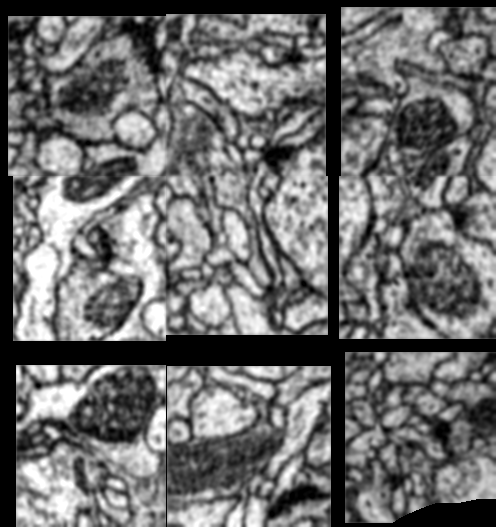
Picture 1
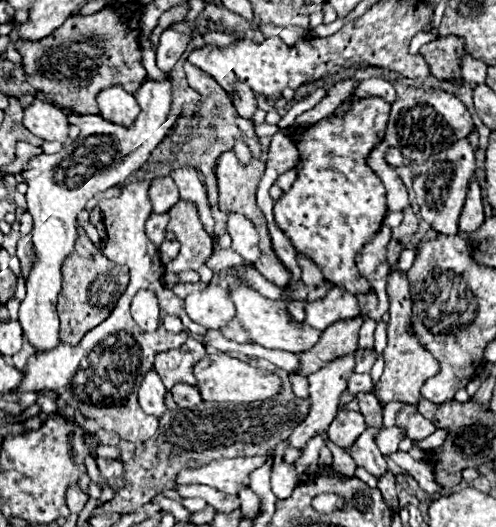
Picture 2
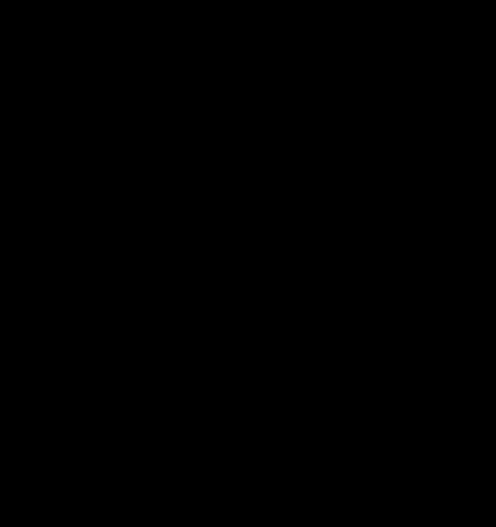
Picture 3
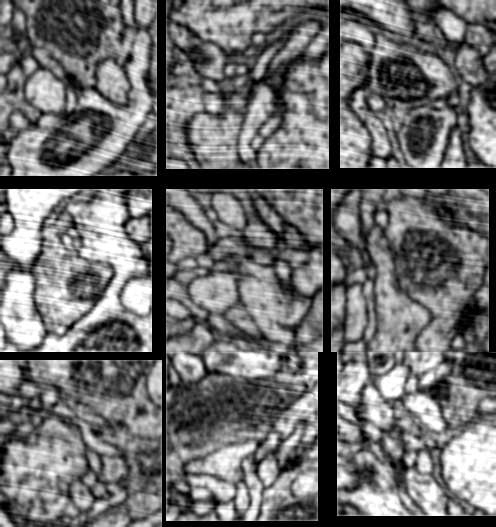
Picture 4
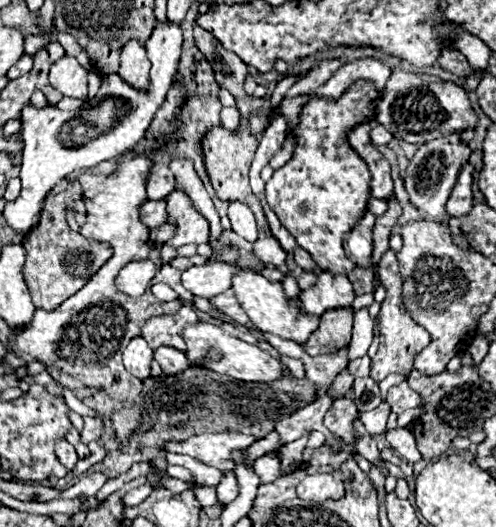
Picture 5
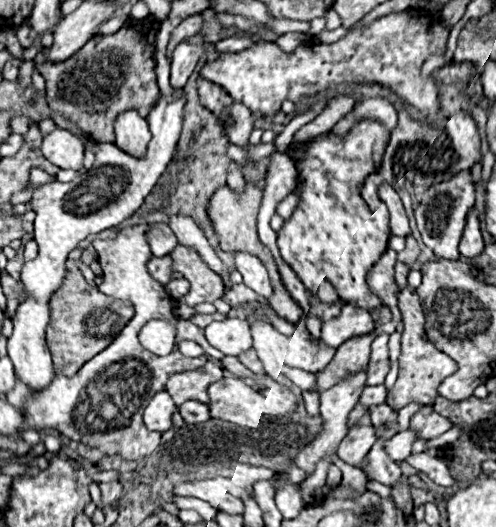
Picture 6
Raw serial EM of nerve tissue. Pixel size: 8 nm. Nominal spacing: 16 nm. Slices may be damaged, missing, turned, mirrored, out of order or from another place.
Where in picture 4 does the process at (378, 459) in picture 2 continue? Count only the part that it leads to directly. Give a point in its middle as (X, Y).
(381, 414)

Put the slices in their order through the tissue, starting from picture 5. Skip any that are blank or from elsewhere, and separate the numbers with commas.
5, 4, 6, 2, 1

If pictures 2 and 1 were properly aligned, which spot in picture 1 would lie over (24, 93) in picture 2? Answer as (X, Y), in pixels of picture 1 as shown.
(43, 128)

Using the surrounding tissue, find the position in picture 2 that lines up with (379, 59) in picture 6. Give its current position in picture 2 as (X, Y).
(370, 47)

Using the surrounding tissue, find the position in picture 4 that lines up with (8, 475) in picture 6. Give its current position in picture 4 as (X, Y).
(0, 434)

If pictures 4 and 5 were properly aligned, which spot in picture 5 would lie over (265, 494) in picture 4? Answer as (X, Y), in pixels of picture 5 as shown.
(262, 488)

